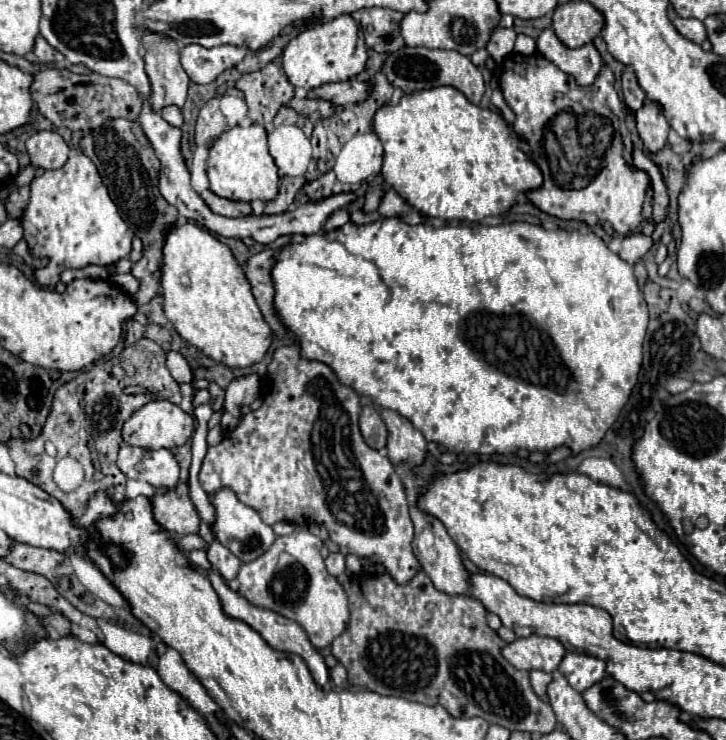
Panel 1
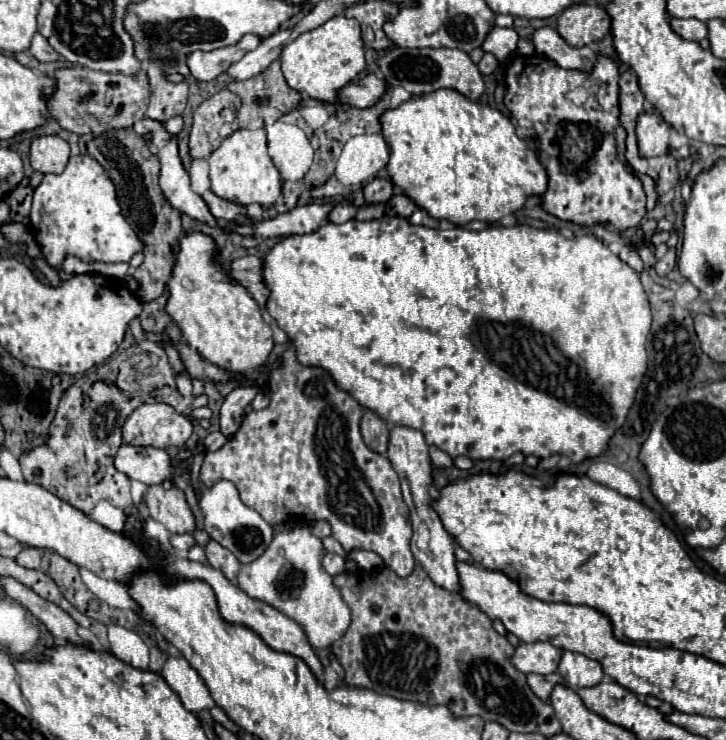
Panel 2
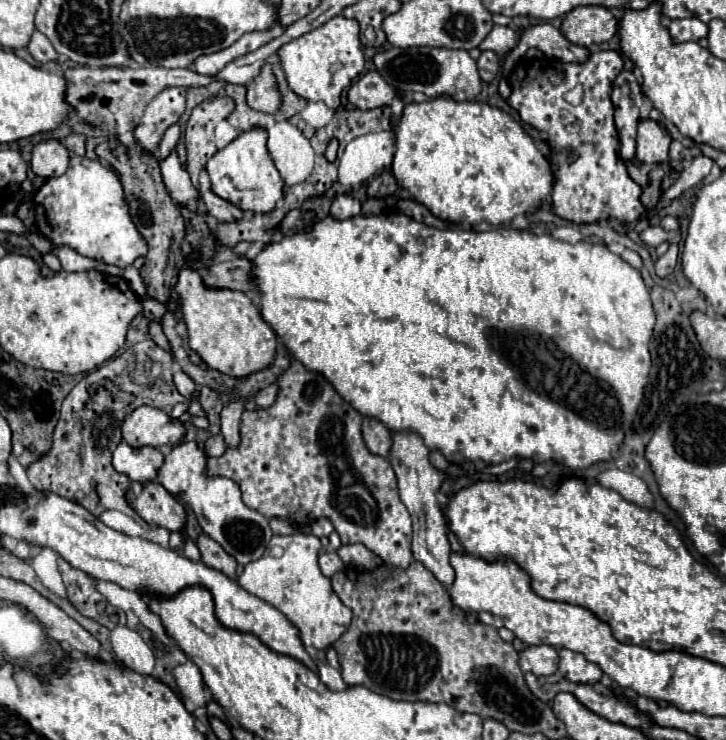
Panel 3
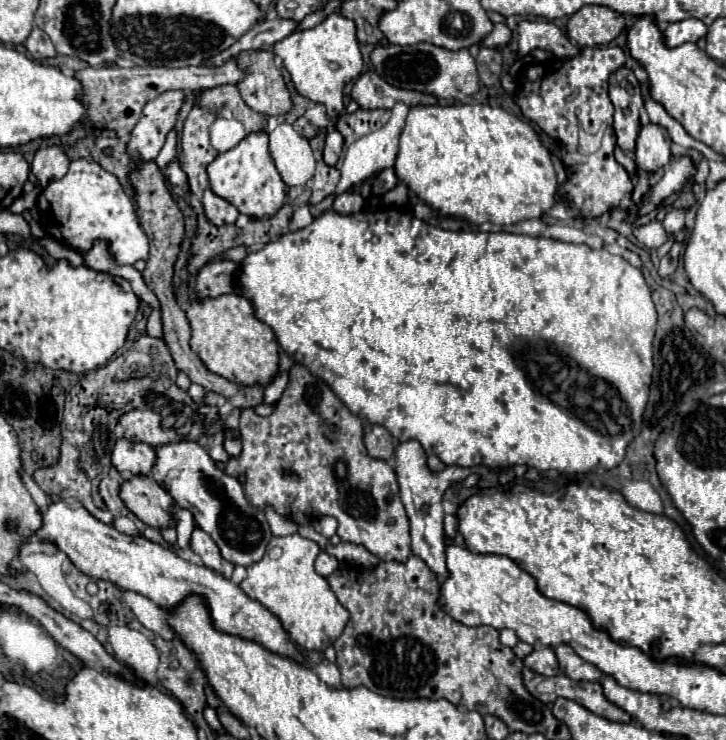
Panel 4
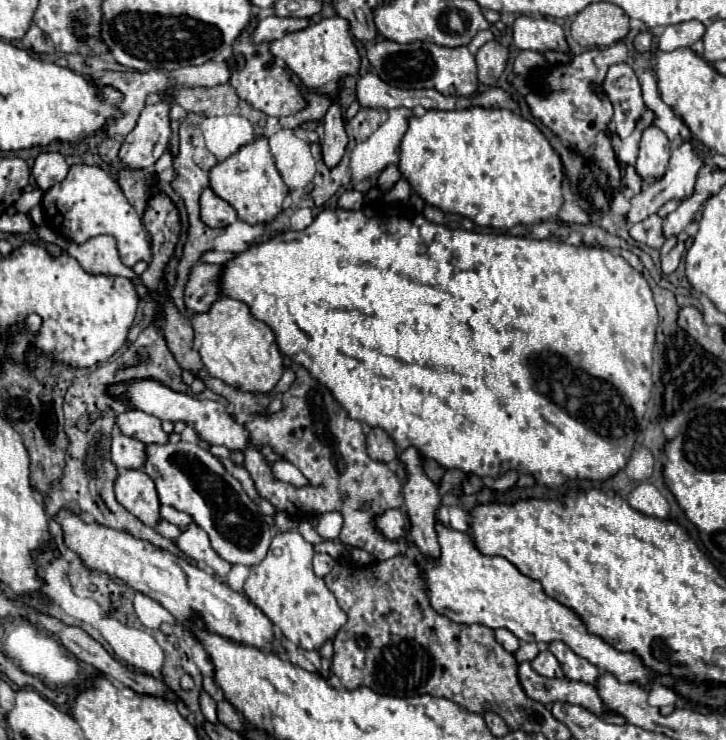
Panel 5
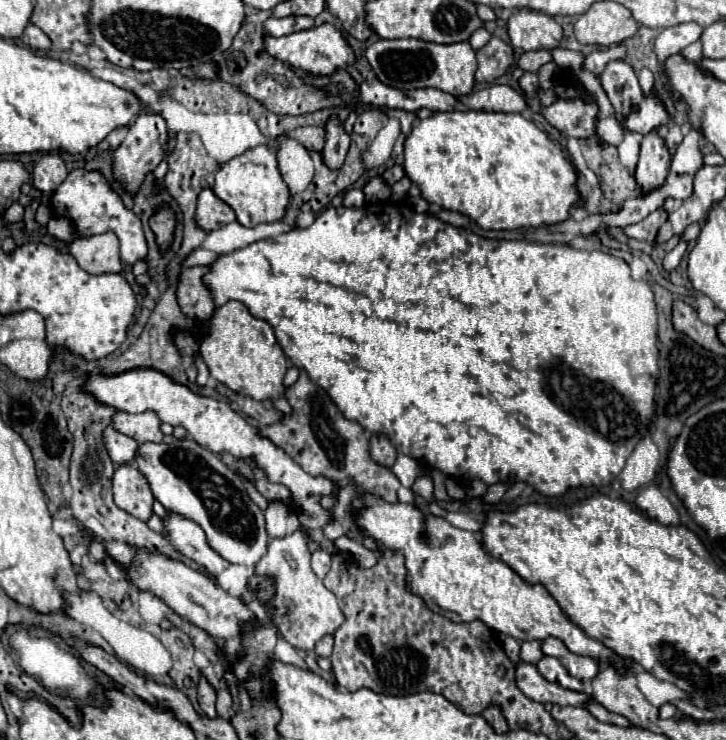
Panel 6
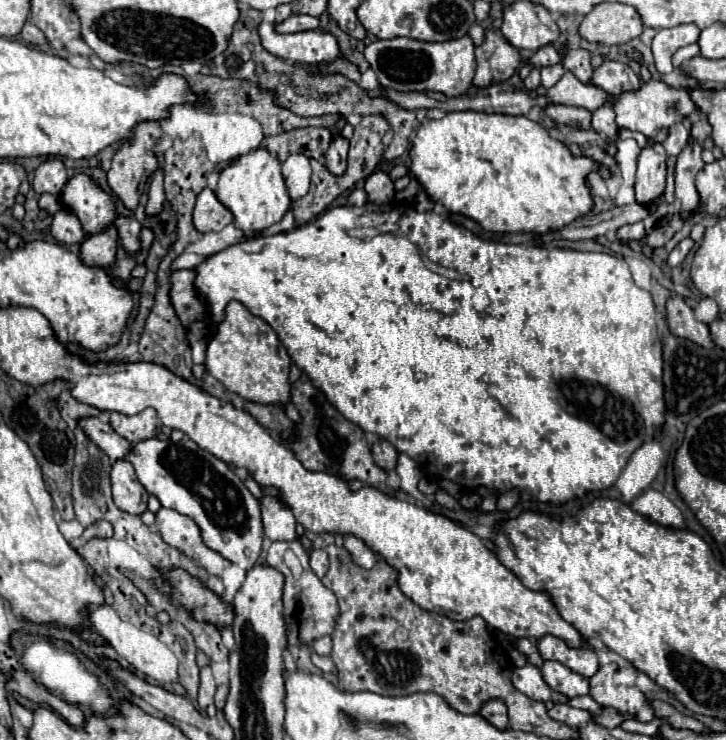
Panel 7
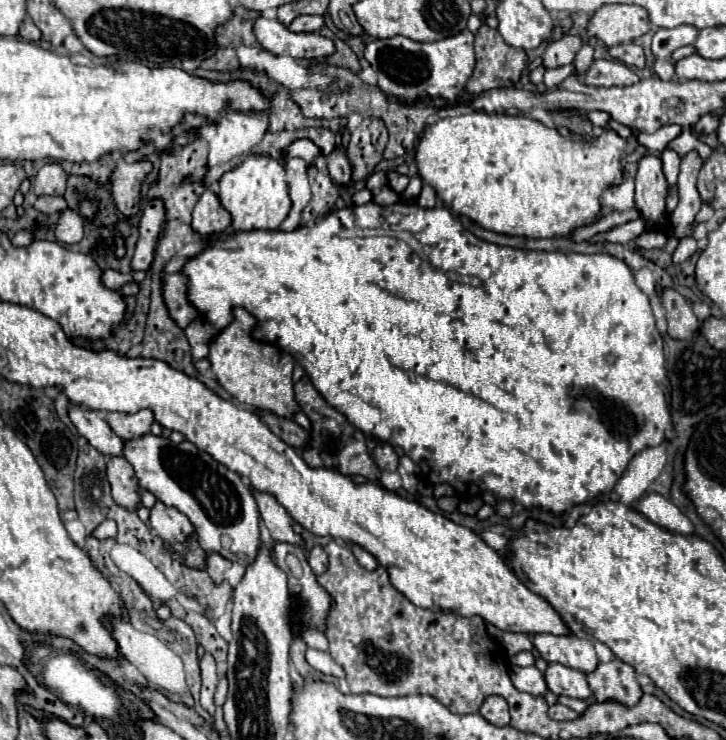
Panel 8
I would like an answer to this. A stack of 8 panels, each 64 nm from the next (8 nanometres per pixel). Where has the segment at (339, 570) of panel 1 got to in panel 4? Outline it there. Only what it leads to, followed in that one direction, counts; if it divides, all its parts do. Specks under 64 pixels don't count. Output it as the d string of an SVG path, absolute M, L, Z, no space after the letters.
M320 552L318 558L316 558L316 562L314 562L314 568L316 568L316 572L320 576L330 576L338 568L338 560L334 556L326 554L326 552Z

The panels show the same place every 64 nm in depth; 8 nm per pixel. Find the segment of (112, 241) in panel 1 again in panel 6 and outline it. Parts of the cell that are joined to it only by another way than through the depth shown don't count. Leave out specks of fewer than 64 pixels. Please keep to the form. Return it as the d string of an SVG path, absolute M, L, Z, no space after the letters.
M72 170L68 174L68 178L52 194L50 206L52 206L52 212L56 216L70 218L82 238L112 230L120 240L120 258L122 258L122 262L134 264L134 262L146 258L148 248L146 248L146 238L144 238L144 232L142 232L140 218L134 212L124 208L120 196L108 186L108 182L104 180L104 176L100 172Z

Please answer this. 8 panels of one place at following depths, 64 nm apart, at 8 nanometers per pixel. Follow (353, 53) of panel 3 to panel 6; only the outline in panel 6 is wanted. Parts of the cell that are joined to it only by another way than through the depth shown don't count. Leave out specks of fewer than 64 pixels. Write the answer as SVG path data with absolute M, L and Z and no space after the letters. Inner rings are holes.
M322 24L318 28L308 28L302 32L280 36L280 38L264 34L264 46L266 46L268 54L272 54L274 58L284 60L292 68L302 68L310 74L330 74L336 68L344 68L346 64L354 62L354 54L350 50L350 46L346 44L342 32L332 24ZM332 116L326 124L326 146L322 150L324 164L330 170L340 170L340 166L344 166L348 146L350 146L350 136L344 132L338 118Z

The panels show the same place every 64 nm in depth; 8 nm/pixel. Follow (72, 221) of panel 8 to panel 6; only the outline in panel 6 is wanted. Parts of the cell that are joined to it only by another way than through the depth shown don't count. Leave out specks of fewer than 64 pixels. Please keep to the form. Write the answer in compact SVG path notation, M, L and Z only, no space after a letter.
M52 216L52 220L48 222L48 234L58 238L58 240L64 240L64 242L72 242L76 236L76 228L74 224L68 220L68 218L58 218L58 216Z

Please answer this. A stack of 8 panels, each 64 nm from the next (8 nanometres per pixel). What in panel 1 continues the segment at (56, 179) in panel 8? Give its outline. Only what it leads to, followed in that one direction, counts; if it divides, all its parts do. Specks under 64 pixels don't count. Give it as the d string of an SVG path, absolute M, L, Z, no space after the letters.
M36 132L26 140L26 150L34 168L58 170L68 160L68 144L56 132Z

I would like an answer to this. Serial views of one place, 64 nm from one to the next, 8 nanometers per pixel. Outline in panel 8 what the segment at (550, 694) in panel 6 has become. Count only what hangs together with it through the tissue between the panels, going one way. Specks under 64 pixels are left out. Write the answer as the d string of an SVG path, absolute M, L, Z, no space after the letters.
M510 666L510 678L512 678L512 684L522 692L528 692L532 696L546 694L544 676L536 666L530 666L530 668Z

